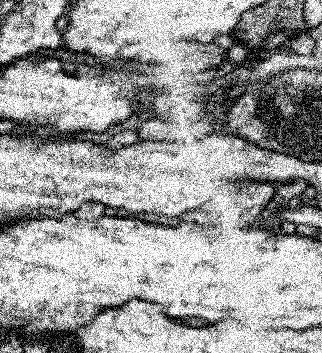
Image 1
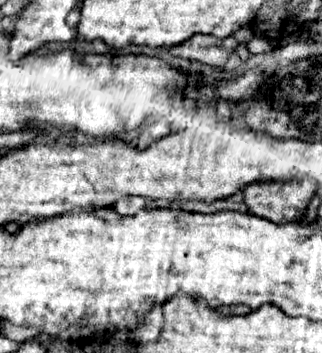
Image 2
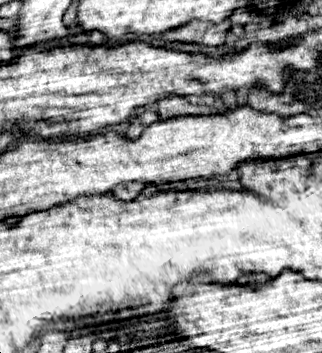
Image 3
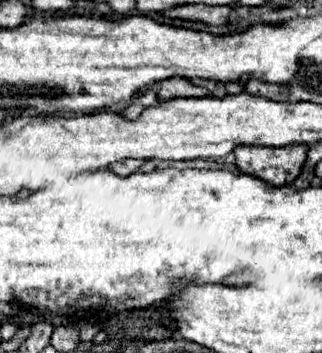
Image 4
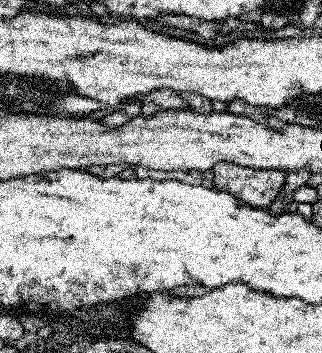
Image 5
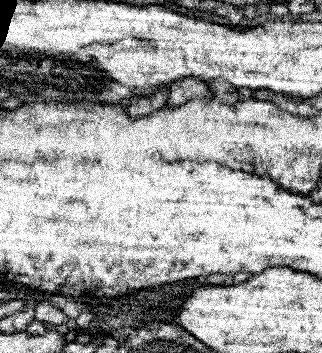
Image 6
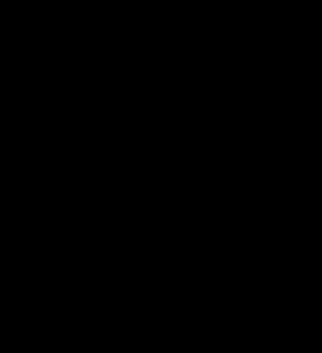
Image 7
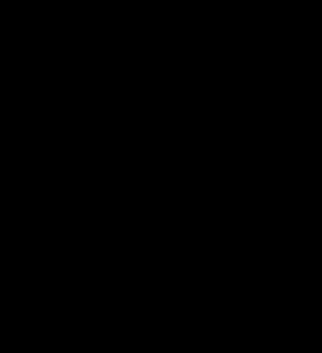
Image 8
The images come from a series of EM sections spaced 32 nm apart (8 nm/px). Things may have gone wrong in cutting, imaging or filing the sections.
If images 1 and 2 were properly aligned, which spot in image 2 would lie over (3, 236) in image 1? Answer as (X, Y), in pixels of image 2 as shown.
(44, 239)

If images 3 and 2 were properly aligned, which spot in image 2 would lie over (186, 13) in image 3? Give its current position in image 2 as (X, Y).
(191, 27)

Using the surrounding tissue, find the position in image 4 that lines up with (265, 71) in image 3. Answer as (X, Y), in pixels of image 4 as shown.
(268, 57)

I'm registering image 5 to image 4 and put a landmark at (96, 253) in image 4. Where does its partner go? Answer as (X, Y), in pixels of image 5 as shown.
(50, 247)

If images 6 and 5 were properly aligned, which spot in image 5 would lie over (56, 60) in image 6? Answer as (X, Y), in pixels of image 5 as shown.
(28, 75)

